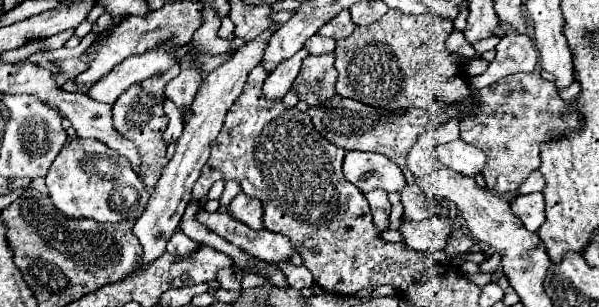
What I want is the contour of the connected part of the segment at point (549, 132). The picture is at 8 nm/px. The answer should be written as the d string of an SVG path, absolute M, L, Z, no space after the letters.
M537 71L517 73L481 89L477 93L477 103L479 113L459 123L461 139L487 155L483 177L487 189L499 193L513 193L523 185L529 173L541 165L543 143L563 139L567 133L579 133L579 129L583 129L583 113L579 113L575 105L563 101L553 89L553 83L545 81Z

